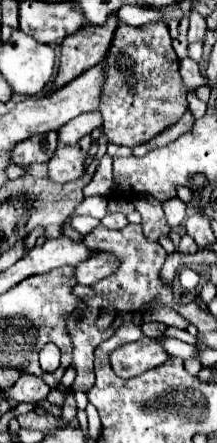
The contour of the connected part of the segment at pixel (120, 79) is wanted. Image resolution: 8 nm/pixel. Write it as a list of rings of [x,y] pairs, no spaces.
[[[165,21],[139,29],[119,25],[113,45],[107,53],[105,73],[107,77],[99,111],[103,115],[103,133],[111,143],[125,147],[147,143],[163,129],[177,123],[187,111],[187,91],[179,75],[179,57],[171,47],[169,27]]]

